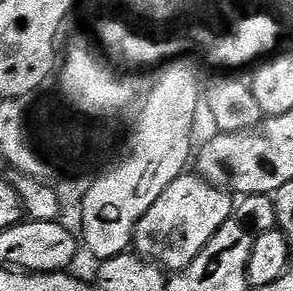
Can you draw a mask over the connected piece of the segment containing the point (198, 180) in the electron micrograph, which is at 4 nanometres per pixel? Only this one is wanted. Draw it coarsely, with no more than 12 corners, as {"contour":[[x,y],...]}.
{"contour":[[198,173],[174,179],[131,245],[184,270],[233,217],[231,193]]}

